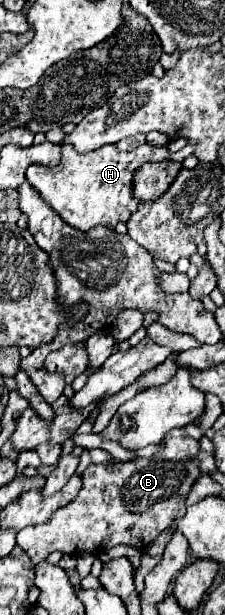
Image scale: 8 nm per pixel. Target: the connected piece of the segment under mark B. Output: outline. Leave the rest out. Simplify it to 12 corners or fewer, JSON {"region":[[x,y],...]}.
{"region":[[184,428],[154,458],[90,464],[78,496],[20,530],[34,566],[54,550],[140,552],[184,516],[200,476]]}

